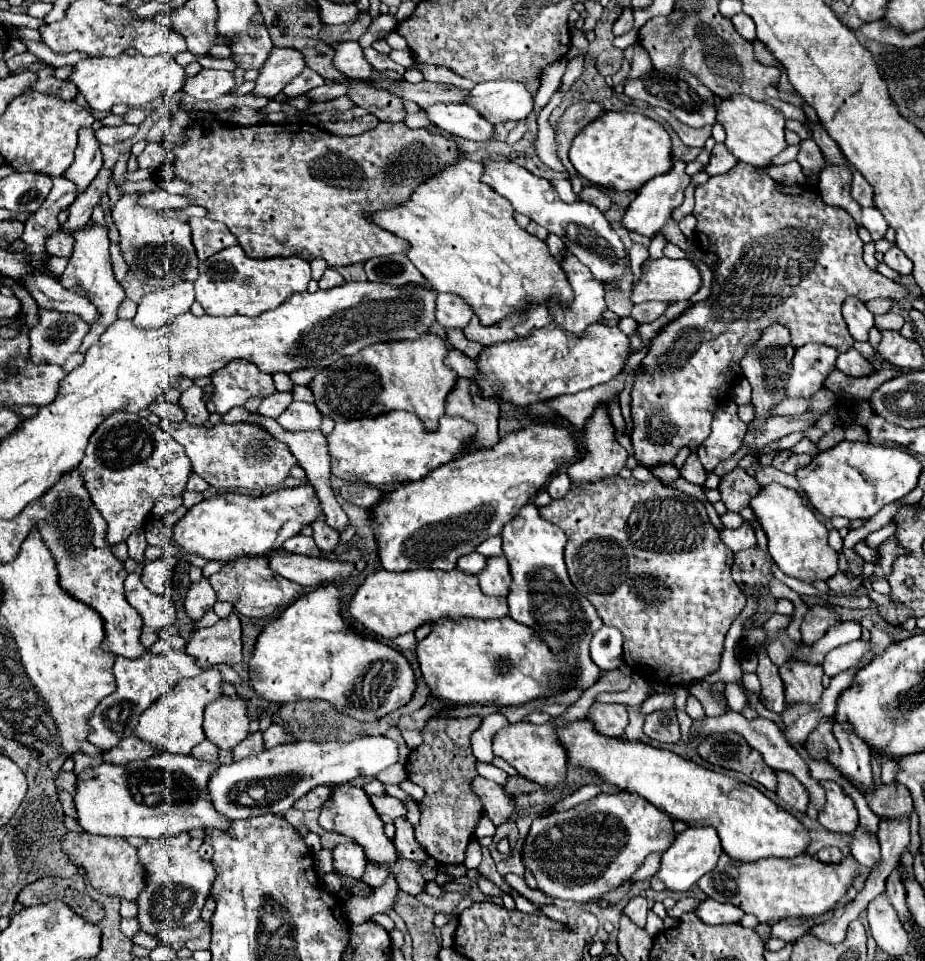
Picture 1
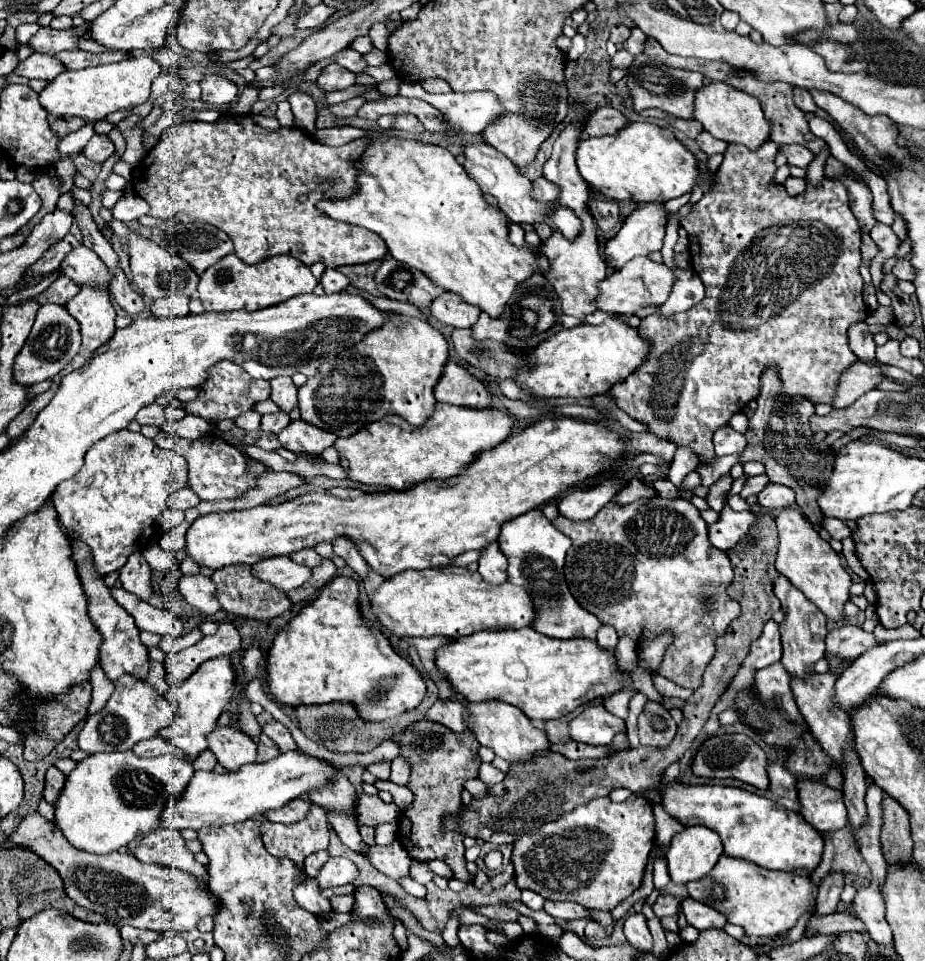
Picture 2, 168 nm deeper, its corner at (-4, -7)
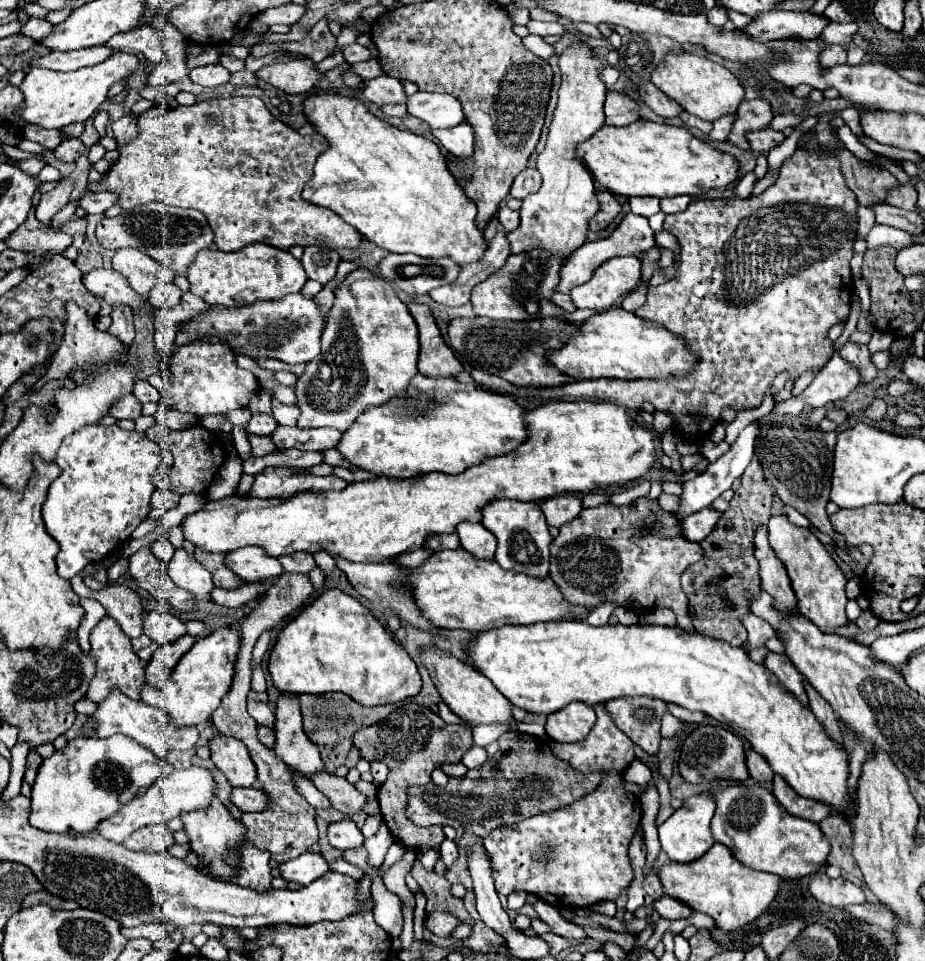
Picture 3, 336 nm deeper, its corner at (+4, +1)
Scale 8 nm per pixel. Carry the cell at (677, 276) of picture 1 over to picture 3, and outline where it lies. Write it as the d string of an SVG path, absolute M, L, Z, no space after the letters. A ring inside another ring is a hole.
M612 257L596 269L592 279L570 291L578 309L606 311L616 307L640 283L640 261L636 257Z

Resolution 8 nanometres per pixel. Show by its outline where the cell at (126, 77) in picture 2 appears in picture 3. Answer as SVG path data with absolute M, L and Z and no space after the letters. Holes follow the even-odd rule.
M116 51L104 63L96 67L76 69L70 73L60 73L52 69L30 69L20 89L24 93L24 111L18 113L32 125L40 125L46 129L62 129L74 121L86 121L92 117L98 107L108 99L108 89L114 83L128 83L128 77L138 69L140 59L134 53Z

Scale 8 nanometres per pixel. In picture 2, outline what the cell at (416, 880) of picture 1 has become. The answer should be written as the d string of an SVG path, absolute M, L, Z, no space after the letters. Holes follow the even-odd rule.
M398 841L386 847L380 847L380 845L368 847L366 857L378 871L382 871L394 881L398 881L400 877L406 877L410 863L412 863L412 859L408 859L408 853L404 851L404 847L400 847Z

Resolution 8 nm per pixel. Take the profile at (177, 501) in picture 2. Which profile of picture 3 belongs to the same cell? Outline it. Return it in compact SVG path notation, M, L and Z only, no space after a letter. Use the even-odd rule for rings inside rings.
M158 489L152 495L152 507L162 509L162 511L170 511L172 507L176 507L180 501L180 495L170 491L170 489Z

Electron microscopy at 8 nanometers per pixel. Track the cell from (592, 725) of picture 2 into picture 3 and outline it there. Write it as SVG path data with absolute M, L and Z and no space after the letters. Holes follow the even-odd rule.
M574 701L568 707L550 713L546 733L558 743L576 743L584 739L596 723L596 713L590 705Z

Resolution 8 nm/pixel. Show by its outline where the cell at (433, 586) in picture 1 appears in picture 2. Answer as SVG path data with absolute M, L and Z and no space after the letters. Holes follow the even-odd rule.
M434 567L428 571L404 571L398 573L390 579L386 579L372 601L372 613L376 619L392 631L396 637L434 637L434 635L444 635L450 639L466 637L476 631L484 629L520 629L528 627L534 621L534 603L532 597L524 587L512 585L512 583L502 583L502 585L490 585L482 579L480 573L468 571L466 567Z

